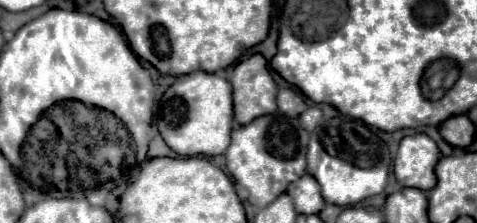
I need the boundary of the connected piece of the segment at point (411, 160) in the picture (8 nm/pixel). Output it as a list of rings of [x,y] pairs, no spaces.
[[[418,133],[404,137],[394,159],[394,175],[402,187],[430,191],[436,185],[434,167],[438,159],[440,149],[428,135]]]

